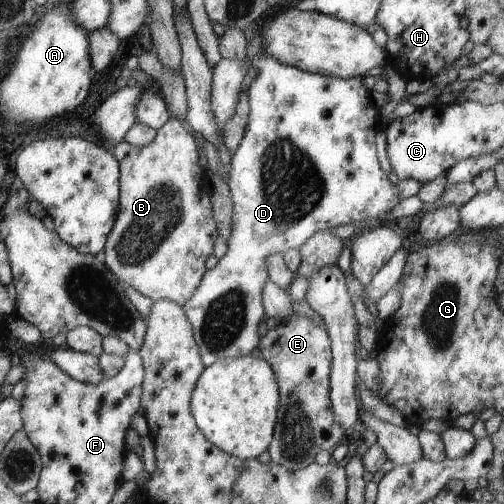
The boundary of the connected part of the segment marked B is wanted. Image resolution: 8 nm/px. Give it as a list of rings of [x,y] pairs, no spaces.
[[[170,119],[157,130],[154,140],[145,147],[137,147],[126,141],[112,150],[119,162],[118,212],[108,244],[105,245],[105,265],[128,287],[132,287],[153,301],[168,299],[183,306],[190,300],[205,276],[206,259],[214,250],[219,234],[210,204],[210,182],[198,164],[198,146],[194,136],[180,124]]]

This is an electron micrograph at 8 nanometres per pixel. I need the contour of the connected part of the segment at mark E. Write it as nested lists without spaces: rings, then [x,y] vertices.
[[[296,313],[262,336],[258,350],[273,367],[279,388],[277,421],[268,448],[271,462],[295,471],[314,463],[314,457],[321,450],[332,453],[332,448],[340,444],[344,429],[333,417],[329,397],[333,353],[328,331]]]

